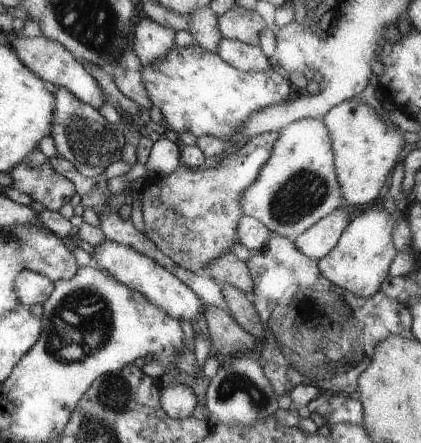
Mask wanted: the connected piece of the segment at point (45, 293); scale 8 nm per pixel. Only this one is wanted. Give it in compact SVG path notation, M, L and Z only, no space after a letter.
M29 269L22 272L14 279L13 284L18 300L27 307L42 303L52 294L54 283L50 278Z

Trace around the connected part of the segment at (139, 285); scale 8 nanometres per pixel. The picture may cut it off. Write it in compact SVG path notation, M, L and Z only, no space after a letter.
M100 240L100 244L94 247L91 255L98 263L99 269L106 271L118 282L125 284L129 289L142 293L154 305L159 306L165 313L178 320L192 320L204 310L203 300L179 278L176 278L169 270L154 262L150 257L139 253L131 246L111 241Z

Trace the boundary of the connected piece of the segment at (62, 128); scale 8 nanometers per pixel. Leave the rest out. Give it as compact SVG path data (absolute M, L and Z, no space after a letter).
M52 86L51 90L54 93L55 109L50 135L54 139L58 154L69 160L85 177L95 177L104 173L110 164L121 159L125 145L121 126L104 119L95 106L80 100L67 88Z

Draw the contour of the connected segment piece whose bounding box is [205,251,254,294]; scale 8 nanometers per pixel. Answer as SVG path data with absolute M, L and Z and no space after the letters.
M231 251L221 254L205 266L205 273L224 285L238 287L246 294L254 289L248 265Z

